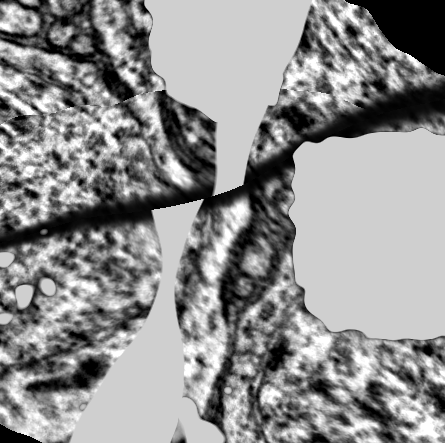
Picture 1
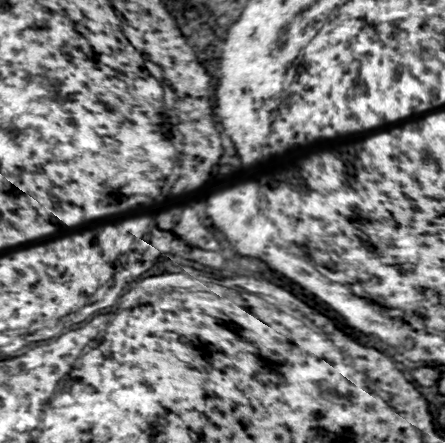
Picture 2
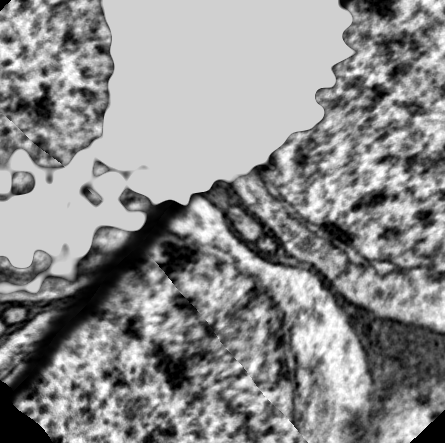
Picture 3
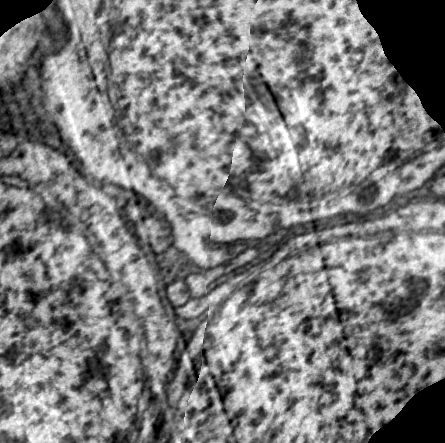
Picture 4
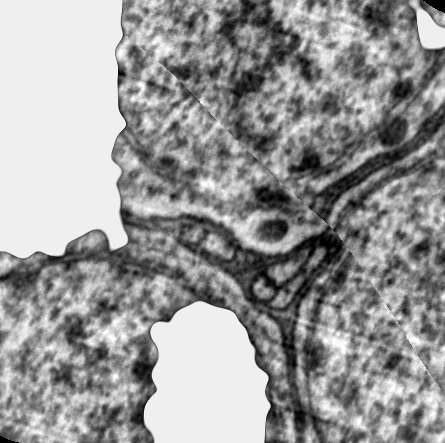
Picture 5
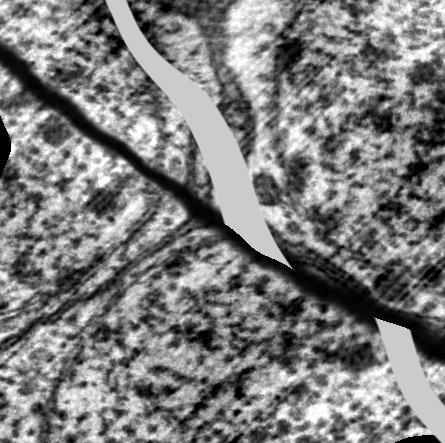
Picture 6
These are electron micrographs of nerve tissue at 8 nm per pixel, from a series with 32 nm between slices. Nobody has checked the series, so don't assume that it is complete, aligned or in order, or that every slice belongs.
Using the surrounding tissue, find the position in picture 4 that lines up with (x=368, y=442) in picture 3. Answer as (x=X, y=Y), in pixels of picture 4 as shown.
(x=43, y=21)

